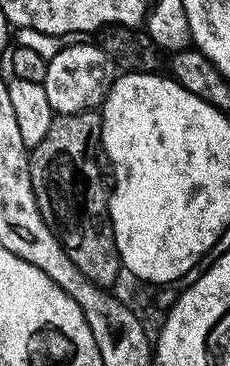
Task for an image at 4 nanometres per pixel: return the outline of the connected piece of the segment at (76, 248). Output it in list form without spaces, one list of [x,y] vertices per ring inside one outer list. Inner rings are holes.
[[[85,110],[71,114],[55,114],[52,124],[48,124],[48,136],[40,140],[29,151],[30,176],[32,192],[40,214],[47,222],[48,228],[59,239],[64,252],[72,263],[88,278],[90,282],[103,288],[110,288],[123,273],[124,267],[114,239],[114,229],[110,223],[110,200],[108,186],[102,183],[102,174],[94,163],[94,149],[99,149],[102,140],[102,115],[98,110]]]

